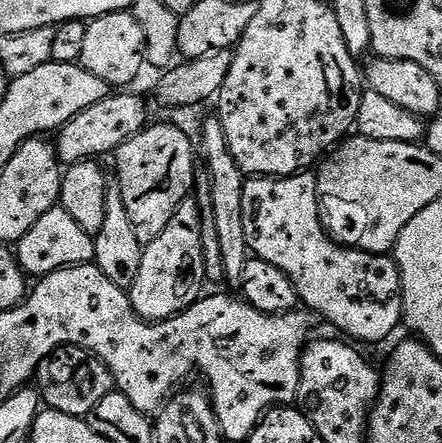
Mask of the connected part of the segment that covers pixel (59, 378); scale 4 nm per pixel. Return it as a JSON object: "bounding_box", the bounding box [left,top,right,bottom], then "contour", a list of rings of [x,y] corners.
{"bounding_box":[36,346,115,418],"contour":[[[73,346],[58,348],[51,356],[42,359],[36,373],[36,388],[47,409],[83,418],[89,417],[100,398],[115,391],[114,376],[106,369],[106,363],[91,352]]]}

